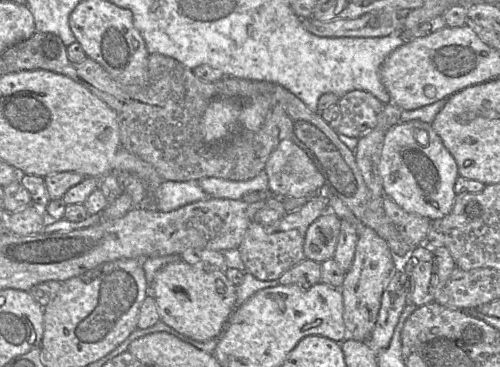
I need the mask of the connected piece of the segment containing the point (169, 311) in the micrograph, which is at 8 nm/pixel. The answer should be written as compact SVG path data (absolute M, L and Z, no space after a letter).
M184 261L162 267L149 285L158 307L160 321L199 342L218 337L236 308L237 286L221 270L206 272L202 265Z

